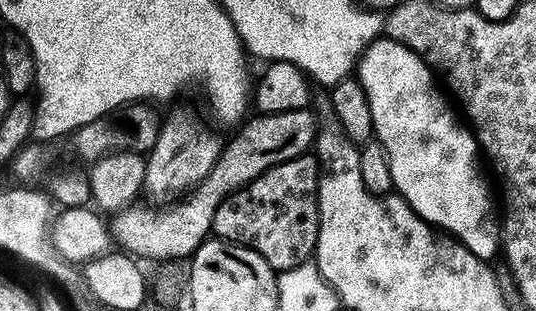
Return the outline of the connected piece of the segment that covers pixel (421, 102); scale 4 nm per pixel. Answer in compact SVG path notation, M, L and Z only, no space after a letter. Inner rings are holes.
M381 36L379 39L369 43L364 48L364 52L360 54L358 62L358 80L362 83L362 87L366 91L366 99L370 99L370 115L374 119L374 127L372 132L375 140L382 143L382 147L386 147L386 155L390 159L390 175L392 176L392 184L395 192L399 196L404 197L410 203L410 207L422 219L426 219L430 224L442 229L446 233L451 233L456 240L461 241L467 249L474 255L478 255L483 261L491 262L492 256L499 254L502 249L502 229L498 224L498 217L492 214L492 197L488 194L488 185L484 182L484 177L480 174L480 165L476 162L476 153L478 157L478 146L475 136L467 124L456 122L456 117L452 114L452 109L448 106L449 98L442 92L441 86L438 84L437 78L434 76L433 70L423 57L419 57L414 51L410 51L410 47L406 47L397 41L391 41L390 38Z

